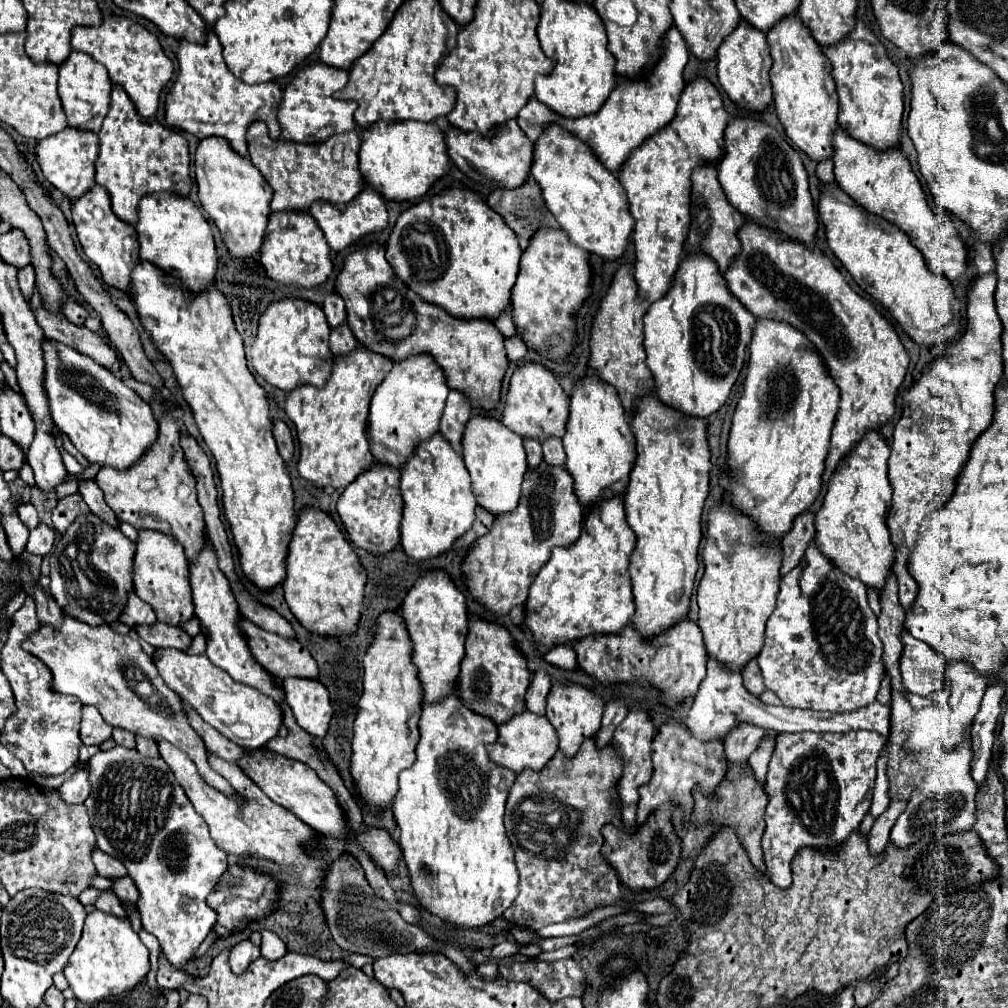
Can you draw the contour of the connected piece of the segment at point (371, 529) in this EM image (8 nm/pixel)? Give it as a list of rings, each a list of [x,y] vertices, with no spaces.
[[[372,464],[370,470],[360,474],[338,498],[336,510],[350,536],[350,542],[374,556],[386,554],[400,544],[400,520],[402,520],[402,496],[400,496],[400,472],[390,466]]]

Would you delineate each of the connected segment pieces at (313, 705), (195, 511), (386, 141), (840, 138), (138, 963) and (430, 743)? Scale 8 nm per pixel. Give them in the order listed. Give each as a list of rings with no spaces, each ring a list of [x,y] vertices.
[[[286,678],[282,680],[282,688],[296,722],[308,734],[322,738],[332,718],[332,704],[324,684],[310,678]]]
[[[166,412],[158,424],[160,434],[156,442],[148,448],[148,454],[132,466],[132,470],[116,470],[112,466],[102,466],[96,474],[96,484],[104,492],[106,504],[116,512],[124,522],[130,522],[134,528],[146,528],[170,534],[186,550],[188,558],[194,558],[204,546],[204,518],[200,504],[196,500],[196,480],[184,460],[184,452],[178,444],[180,426],[174,420],[172,412]]]
[[[416,120],[376,122],[362,130],[360,172],[370,188],[380,192],[384,200],[412,202],[424,196],[450,168],[446,152],[446,136],[436,124]]]
[[[842,128],[834,134],[834,176],[836,184],[850,194],[850,198],[866,208],[872,214],[888,220],[890,224],[898,226],[910,242],[922,252],[926,264],[946,276],[948,280],[956,280],[966,270],[966,248],[960,240],[954,224],[948,218],[940,218],[928,206],[922,186],[916,174],[910,168],[908,158],[896,148],[888,152],[876,152],[874,148],[856,142]]]
[[[94,910],[88,914],[82,930],[82,938],[72,952],[68,966],[64,966],[64,976],[68,978],[74,996],[80,1002],[96,1004],[112,994],[122,994],[134,988],[150,972],[148,948],[140,942],[138,934],[132,930],[128,918],[116,918]]]
[[[456,690],[440,704],[424,704],[422,706],[422,716],[420,716],[420,742],[416,746],[416,762],[414,766],[406,768],[402,774],[400,774],[400,790],[394,798],[394,804],[392,804],[392,812],[394,812],[394,820],[400,828],[400,846],[402,846],[402,854],[404,854],[404,862],[406,862],[406,868],[410,872],[410,882],[412,882],[412,890],[414,890],[414,896],[418,898],[418,904],[430,912],[432,916],[438,916],[442,922],[446,924],[452,924],[456,928],[478,928],[478,926],[486,926],[490,924],[492,920],[496,920],[498,916],[504,914],[504,910],[516,900],[518,896],[518,870],[516,870],[516,864],[514,864],[514,852],[510,848],[510,842],[506,838],[506,830],[504,830],[504,804],[506,804],[506,798],[508,798],[508,790],[510,786],[514,784],[516,780],[516,774],[510,772],[508,768],[504,766],[496,766],[490,758],[488,758],[488,750],[486,750],[486,744],[492,744],[496,742],[498,738],[498,728],[492,720],[484,718],[484,716],[478,716],[474,714],[472,710],[468,710],[462,700],[458,698]]]

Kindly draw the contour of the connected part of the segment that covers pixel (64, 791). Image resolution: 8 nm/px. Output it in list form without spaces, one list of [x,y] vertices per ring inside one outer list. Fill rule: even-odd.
[[[80,768],[72,778],[68,778],[60,788],[58,788],[60,798],[70,804],[82,804],[88,794],[90,794],[90,782],[88,782],[88,772]]]

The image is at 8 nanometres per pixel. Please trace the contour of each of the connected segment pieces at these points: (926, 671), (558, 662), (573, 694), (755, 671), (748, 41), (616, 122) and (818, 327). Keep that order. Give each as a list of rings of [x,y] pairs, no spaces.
[[[908,630],[902,634],[902,644],[904,652],[900,658],[900,672],[906,690],[924,698],[938,692],[946,674],[946,662],[942,656],[926,642],[912,638]]]
[[[556,646],[546,652],[544,660],[562,670],[576,670],[576,652],[570,646]]]
[[[568,682],[552,684],[552,690],[548,694],[548,704],[546,704],[546,718],[554,726],[554,730],[558,734],[558,750],[566,758],[576,756],[576,752],[580,750],[580,744],[584,740],[592,738],[600,730],[602,712],[604,712],[604,702],[594,692],[590,692],[582,686],[576,686],[576,684],[568,684]]]
[[[750,660],[750,662],[748,662],[748,666],[744,668],[742,678],[744,678],[744,688],[746,688],[752,696],[758,698],[758,696],[766,690],[766,686],[764,686],[764,682],[762,682],[760,666],[758,666],[756,660]]]
[[[740,22],[740,26],[724,38],[724,42],[718,48],[718,82],[720,88],[728,94],[728,98],[746,112],[764,112],[774,100],[772,100],[772,84],[770,84],[770,72],[772,58],[768,54],[766,34],[752,28],[748,22]]]
[[[672,26],[664,36],[664,54],[660,62],[652,68],[648,78],[620,78],[616,82],[616,88],[604,102],[604,106],[590,116],[582,116],[576,120],[556,116],[556,124],[560,124],[566,132],[580,138],[584,144],[590,146],[594,156],[608,168],[610,172],[618,172],[622,164],[630,158],[630,154],[652,134],[656,134],[660,128],[668,126],[672,118],[676,116],[678,98],[684,90],[682,70],[688,62],[688,46],[680,32]]]
[[[746,222],[738,230],[738,238],[742,252],[724,274],[730,292],[756,318],[788,322],[812,340],[840,388],[840,410],[824,470],[824,482],[828,482],[840,460],[858,446],[862,436],[880,430],[896,414],[896,392],[904,382],[910,356],[892,324],[876,312],[872,302],[848,286],[842,272],[818,248],[780,238],[756,222]]]

